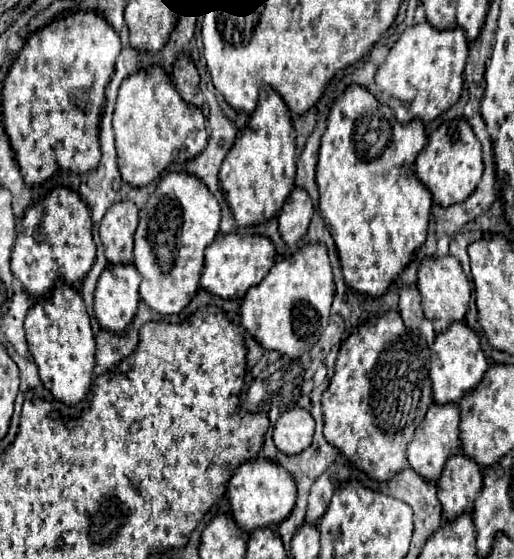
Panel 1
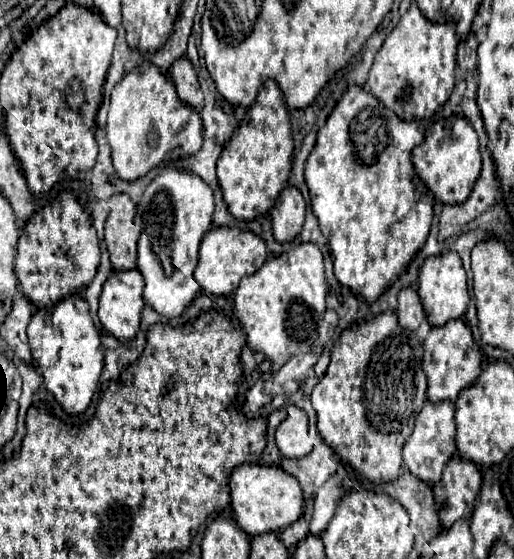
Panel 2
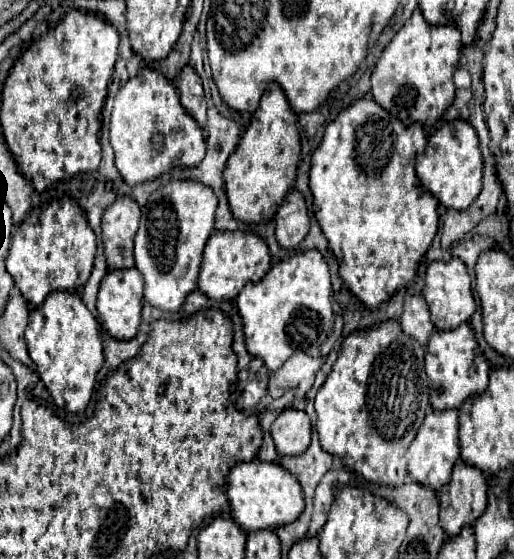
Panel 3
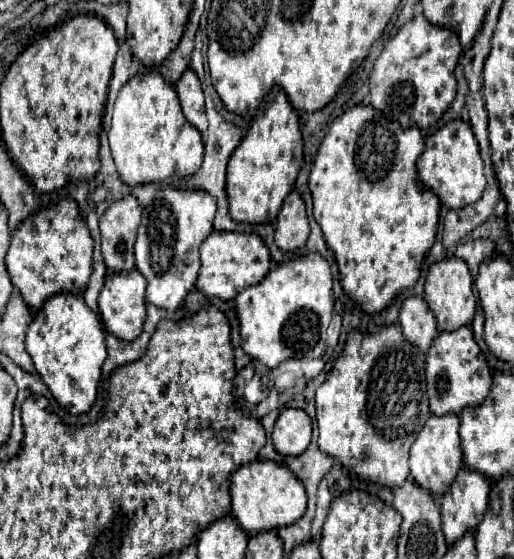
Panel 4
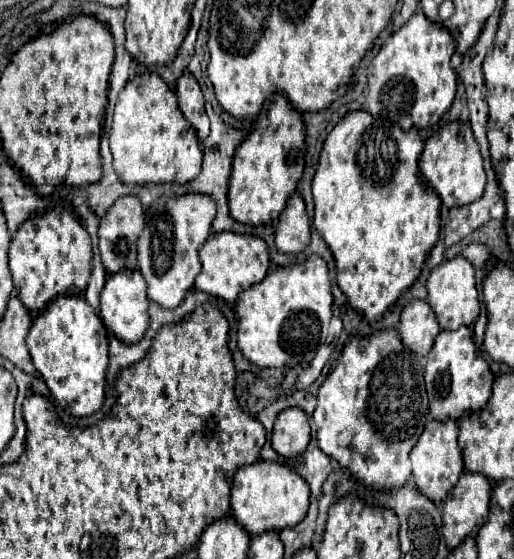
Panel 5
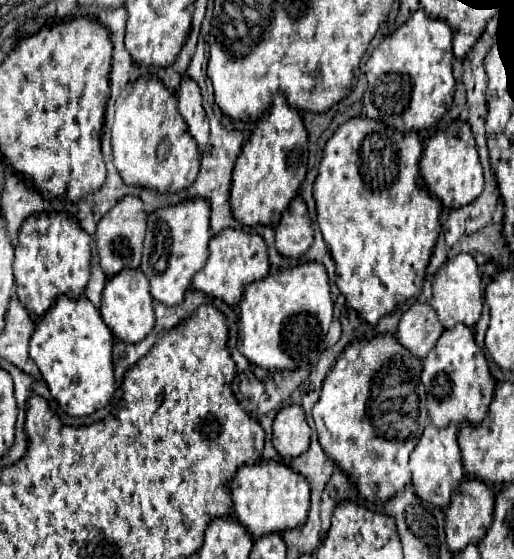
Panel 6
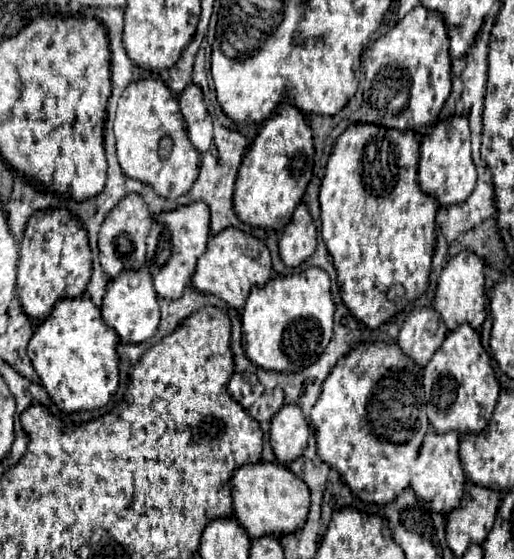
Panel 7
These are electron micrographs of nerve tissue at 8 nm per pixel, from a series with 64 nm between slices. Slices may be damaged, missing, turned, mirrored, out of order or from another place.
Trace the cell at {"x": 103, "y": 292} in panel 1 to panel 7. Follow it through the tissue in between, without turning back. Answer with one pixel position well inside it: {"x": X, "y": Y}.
{"x": 129, "y": 305}

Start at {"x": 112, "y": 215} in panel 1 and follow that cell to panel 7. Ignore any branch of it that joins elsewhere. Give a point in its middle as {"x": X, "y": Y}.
{"x": 123, "y": 235}

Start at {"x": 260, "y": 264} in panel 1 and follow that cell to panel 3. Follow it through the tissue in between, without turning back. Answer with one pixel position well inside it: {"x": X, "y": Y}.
{"x": 231, "y": 259}

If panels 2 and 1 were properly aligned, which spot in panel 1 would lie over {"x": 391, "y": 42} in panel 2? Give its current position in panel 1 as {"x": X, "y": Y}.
{"x": 396, "y": 49}

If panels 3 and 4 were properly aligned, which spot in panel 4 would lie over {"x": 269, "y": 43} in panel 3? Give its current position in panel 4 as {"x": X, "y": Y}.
{"x": 269, "y": 43}

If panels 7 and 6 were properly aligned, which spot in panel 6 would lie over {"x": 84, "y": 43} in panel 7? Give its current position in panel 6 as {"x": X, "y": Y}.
{"x": 86, "y": 45}

